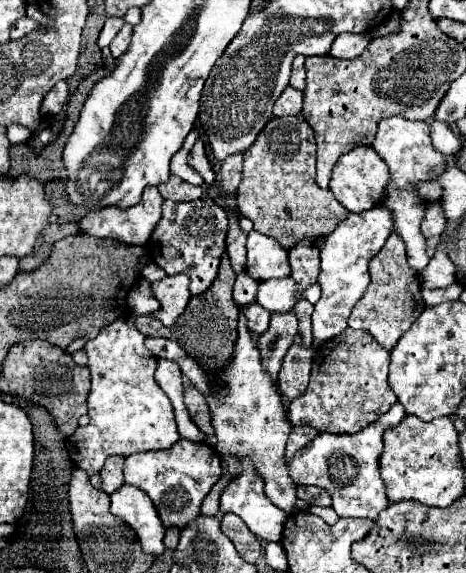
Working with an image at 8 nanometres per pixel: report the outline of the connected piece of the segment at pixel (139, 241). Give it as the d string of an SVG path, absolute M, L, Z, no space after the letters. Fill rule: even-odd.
M147 187L143 193L143 199L135 207L131 207L127 211L121 211L119 207L109 207L109 209L99 209L99 211L87 213L79 221L79 229L81 229L81 233L93 235L93 237L117 237L129 245L147 245L155 225L161 219L161 205L163 205L163 197L157 191L157 187Z

